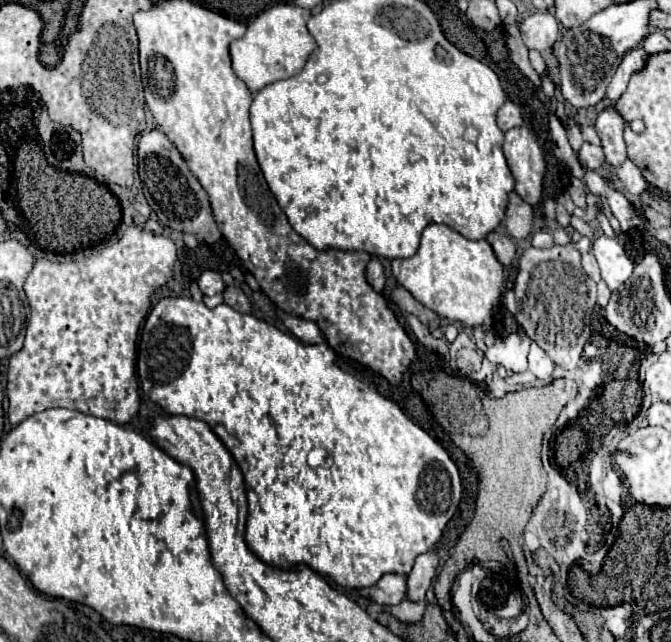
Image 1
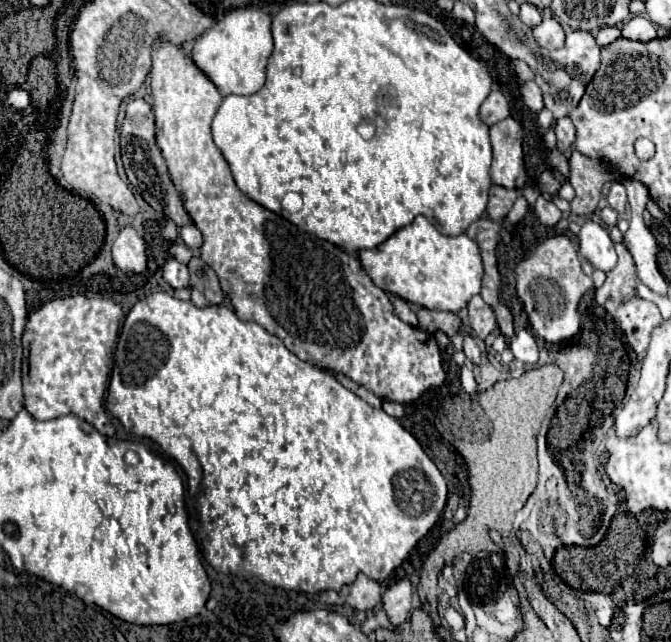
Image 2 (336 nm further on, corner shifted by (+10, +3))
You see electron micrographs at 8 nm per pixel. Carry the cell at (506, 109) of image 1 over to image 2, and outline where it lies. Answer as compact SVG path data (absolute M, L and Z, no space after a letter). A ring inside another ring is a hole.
M491 91L489 97L483 101L481 109L479 109L479 117L485 125L493 125L499 123L501 119L509 117L510 109L509 102L505 99L505 95L501 91Z

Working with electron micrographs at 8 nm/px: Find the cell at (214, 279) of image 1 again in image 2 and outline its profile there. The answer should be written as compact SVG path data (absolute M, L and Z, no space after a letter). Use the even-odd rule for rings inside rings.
M167 259L163 265L163 279L173 287L173 289L183 289L189 287L189 271L185 263L179 263L175 259Z

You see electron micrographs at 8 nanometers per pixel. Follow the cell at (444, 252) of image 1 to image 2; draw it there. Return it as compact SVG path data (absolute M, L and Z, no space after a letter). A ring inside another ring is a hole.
M423 215L395 231L379 247L359 251L359 263L379 289L425 309L459 313L481 291L483 265L477 243L467 235L441 235Z

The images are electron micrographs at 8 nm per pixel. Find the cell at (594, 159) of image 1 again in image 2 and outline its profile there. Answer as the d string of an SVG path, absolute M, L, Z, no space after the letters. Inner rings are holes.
M563 117L563 119L557 119L555 121L555 135L557 135L557 149L567 153L573 149L573 143L575 143L575 127L571 123L569 117Z

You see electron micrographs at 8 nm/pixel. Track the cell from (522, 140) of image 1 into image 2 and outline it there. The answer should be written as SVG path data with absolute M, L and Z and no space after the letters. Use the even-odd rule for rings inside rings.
M513 117L503 119L491 127L493 165L491 179L495 185L507 189L521 189L527 181L523 165L523 129Z

